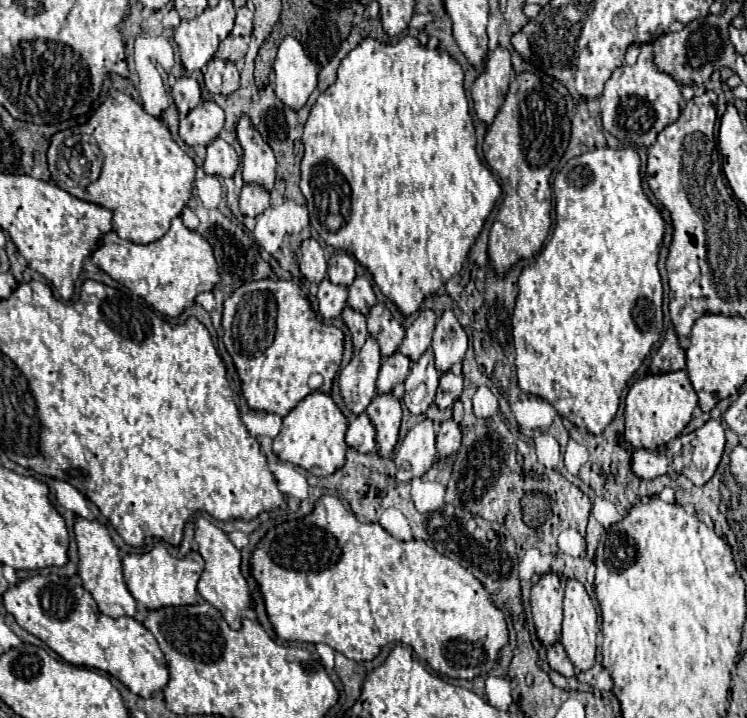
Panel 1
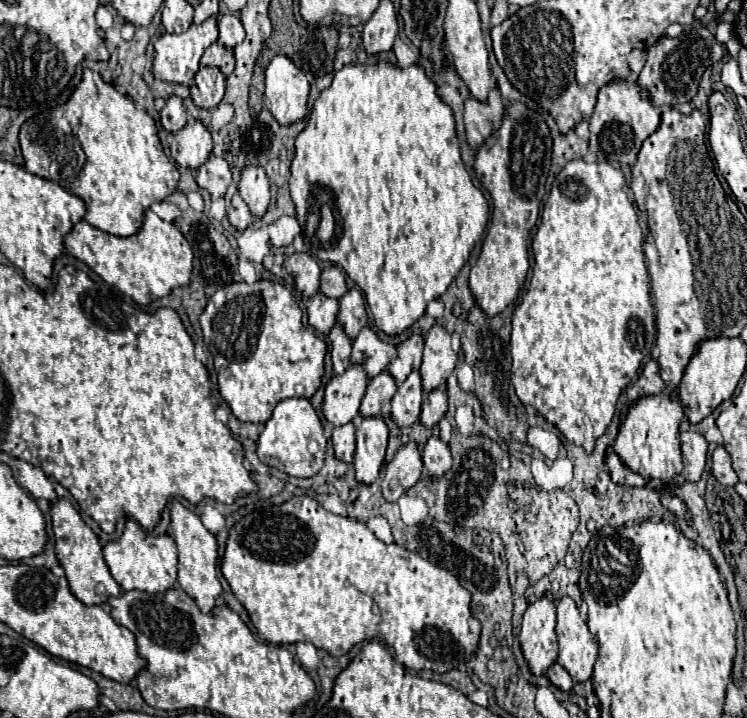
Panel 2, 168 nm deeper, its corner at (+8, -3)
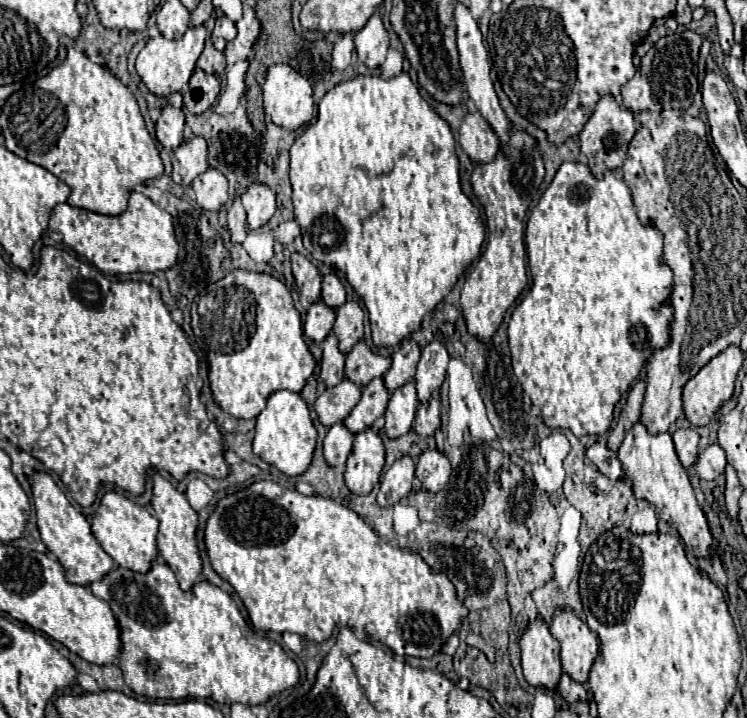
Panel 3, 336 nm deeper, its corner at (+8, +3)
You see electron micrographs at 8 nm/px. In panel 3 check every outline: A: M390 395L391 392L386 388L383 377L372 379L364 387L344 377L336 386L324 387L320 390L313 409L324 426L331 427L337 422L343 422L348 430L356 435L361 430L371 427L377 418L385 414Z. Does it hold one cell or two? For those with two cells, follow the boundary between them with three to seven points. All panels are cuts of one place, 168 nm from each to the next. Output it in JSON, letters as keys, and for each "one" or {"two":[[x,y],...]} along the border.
{"A":{"two":[[362,387],[359,400],[351,408],[343,421]]}}

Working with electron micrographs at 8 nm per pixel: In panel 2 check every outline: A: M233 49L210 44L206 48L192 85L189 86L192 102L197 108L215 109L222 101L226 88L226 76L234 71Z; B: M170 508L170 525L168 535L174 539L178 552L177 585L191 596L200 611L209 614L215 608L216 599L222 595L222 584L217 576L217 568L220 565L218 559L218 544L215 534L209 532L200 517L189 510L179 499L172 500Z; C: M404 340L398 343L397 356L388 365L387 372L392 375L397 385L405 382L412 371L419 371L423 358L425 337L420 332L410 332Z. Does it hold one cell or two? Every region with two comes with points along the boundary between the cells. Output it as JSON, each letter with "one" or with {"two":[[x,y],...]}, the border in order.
{"A":{"two":[[200,66],[217,67],[225,76]]},"B":"one","C":"one"}

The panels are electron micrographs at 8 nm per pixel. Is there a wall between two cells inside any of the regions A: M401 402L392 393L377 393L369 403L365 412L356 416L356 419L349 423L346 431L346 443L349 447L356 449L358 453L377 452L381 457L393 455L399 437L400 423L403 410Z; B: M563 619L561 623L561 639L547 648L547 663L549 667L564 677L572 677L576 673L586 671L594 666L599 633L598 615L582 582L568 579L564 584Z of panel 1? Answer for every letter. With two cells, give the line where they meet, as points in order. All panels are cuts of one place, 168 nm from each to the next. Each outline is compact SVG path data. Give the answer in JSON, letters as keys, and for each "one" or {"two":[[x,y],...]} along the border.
{"A":{"two":[[365,411],[375,429],[376,450]]},"B":{"two":[[559,640],[567,656],[576,672]]}}

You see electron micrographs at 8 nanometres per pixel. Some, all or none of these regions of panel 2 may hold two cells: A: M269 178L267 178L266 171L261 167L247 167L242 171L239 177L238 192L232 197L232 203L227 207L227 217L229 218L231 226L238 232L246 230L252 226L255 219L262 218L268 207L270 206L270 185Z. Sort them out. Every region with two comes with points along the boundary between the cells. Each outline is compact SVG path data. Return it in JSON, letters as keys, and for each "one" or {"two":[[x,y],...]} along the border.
{"A":{"two":[[237,192],[247,206],[254,219]]}}

